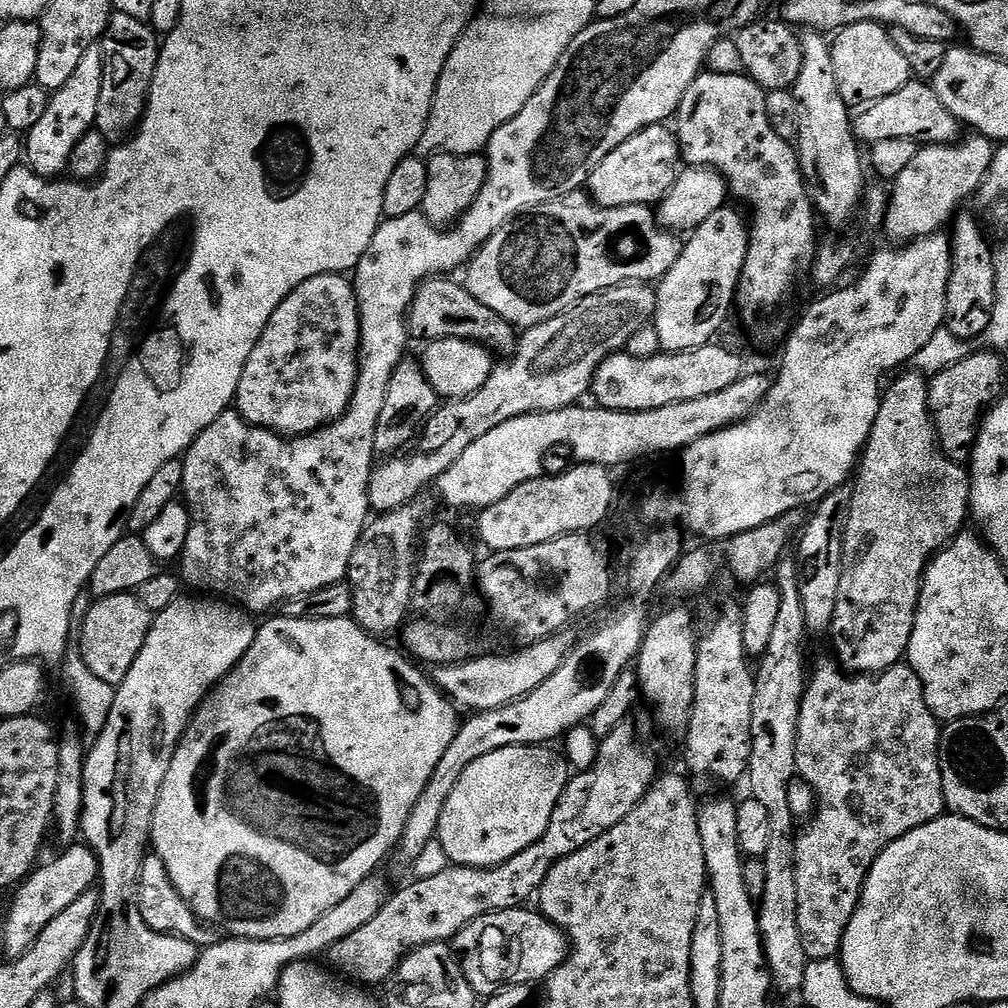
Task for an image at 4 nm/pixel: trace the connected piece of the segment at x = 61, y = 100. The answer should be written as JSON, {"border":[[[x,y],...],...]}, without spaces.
{"border":[[[99,47],[86,50],[82,62],[74,69],[74,74],[66,78],[66,86],[51,93],[46,106],[46,114],[26,133],[26,164],[37,176],[60,178],[67,173],[70,154],[78,146],[82,134],[93,131],[98,114],[98,94],[102,94],[102,74],[104,73],[104,53]]]}

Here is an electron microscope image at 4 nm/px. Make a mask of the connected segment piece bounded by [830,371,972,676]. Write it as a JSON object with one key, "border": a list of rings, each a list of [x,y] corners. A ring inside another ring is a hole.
{"border":[[[901,371],[895,377],[892,385],[887,385],[880,401],[878,418],[872,427],[872,433],[868,444],[858,461],[858,471],[854,476],[856,488],[851,489],[852,505],[848,511],[846,522],[846,534],[844,535],[844,557],[842,558],[842,582],[838,582],[838,606],[834,606],[834,618],[830,629],[832,636],[832,648],[835,659],[841,668],[849,674],[858,676],[879,676],[881,672],[890,670],[895,664],[901,663],[907,657],[910,646],[910,634],[914,630],[916,621],[916,607],[920,601],[920,585],[924,579],[924,572],[928,569],[928,563],[940,549],[952,542],[955,536],[965,531],[970,520],[970,490],[972,489],[972,478],[969,469],[962,464],[956,464],[942,450],[942,446],[936,437],[936,427],[932,421],[932,415],[928,409],[928,385],[927,379],[923,380],[916,372]]]}

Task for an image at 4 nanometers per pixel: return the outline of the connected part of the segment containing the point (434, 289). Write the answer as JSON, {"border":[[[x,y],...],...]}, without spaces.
{"border":[[[433,278],[424,281],[416,291],[412,307],[408,309],[408,331],[413,341],[431,342],[442,338],[473,340],[483,344],[489,352],[511,354],[518,343],[518,330],[506,318],[494,314],[463,283],[456,278]]]}

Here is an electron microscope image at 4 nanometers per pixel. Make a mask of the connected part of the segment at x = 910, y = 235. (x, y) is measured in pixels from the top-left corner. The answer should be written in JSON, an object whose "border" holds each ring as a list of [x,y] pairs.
{"border":[[[979,134],[966,136],[951,144],[925,144],[917,147],[910,166],[906,166],[906,170],[902,170],[902,174],[898,174],[898,178],[890,188],[888,213],[884,216],[882,225],[883,231],[888,231],[888,236],[892,239],[889,241],[911,242],[920,240],[923,236],[937,235],[943,229],[940,228],[943,224],[944,227],[951,225],[958,209],[963,205],[960,203],[979,193],[980,185],[984,183],[986,174],[990,170],[994,144],[993,141],[987,140],[985,136]]]}

